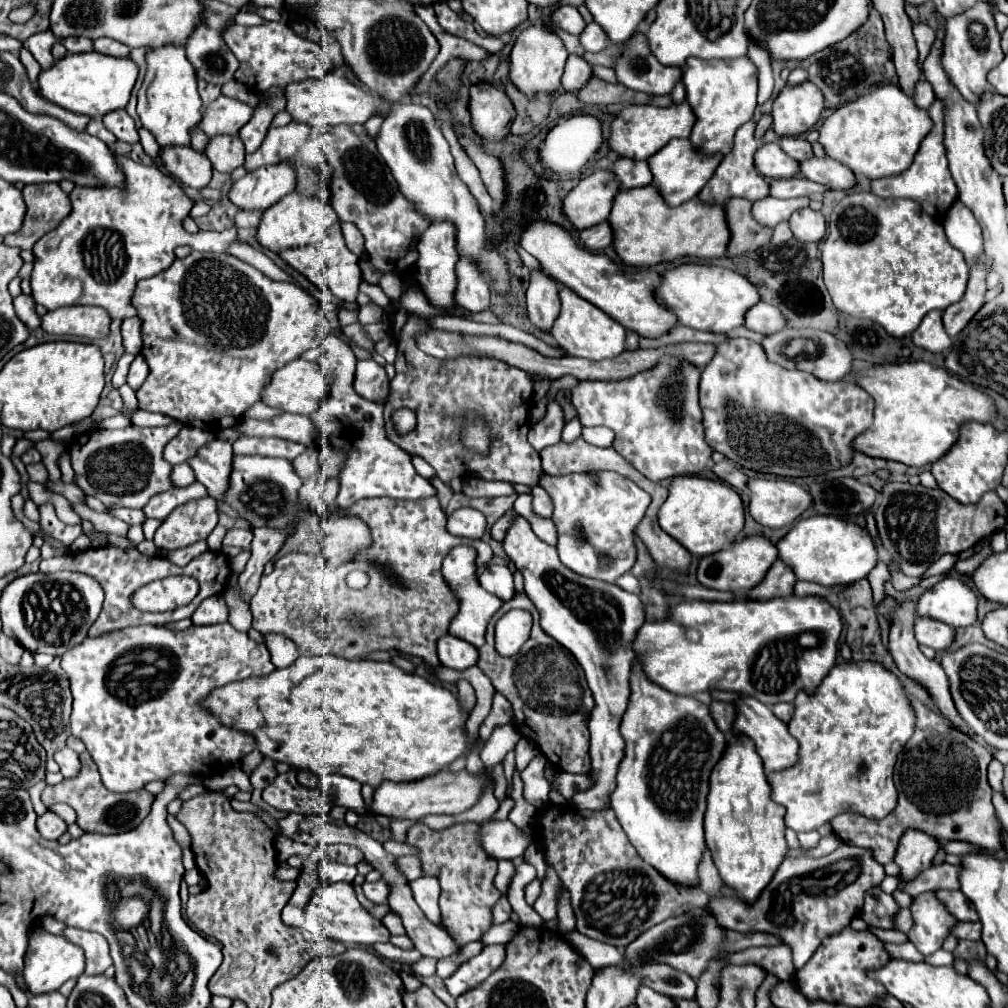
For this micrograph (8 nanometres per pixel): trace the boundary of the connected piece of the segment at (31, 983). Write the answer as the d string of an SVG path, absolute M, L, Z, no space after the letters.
M34 929L30 931L30 945L26 949L26 959L24 959L24 983L28 985L28 991L32 995L42 995L42 993L50 993L60 989L62 983L66 983L68 979L76 979L82 975L84 971L84 951L74 945L68 943L64 937L60 935L50 935L42 929Z

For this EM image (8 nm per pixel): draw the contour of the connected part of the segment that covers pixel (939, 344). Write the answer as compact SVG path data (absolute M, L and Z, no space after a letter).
M930 311L910 339L916 347L922 347L930 353L946 353L952 347L952 339L942 327L942 311Z

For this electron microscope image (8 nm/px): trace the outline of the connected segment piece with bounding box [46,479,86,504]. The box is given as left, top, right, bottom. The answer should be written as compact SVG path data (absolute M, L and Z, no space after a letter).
M48 479L46 485L55 493L63 495L71 503L86 504L85 495L76 484L66 484L63 481L54 483Z

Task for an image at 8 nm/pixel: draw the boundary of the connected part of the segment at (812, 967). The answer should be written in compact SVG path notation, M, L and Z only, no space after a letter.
M846 927L840 935L828 937L822 941L812 959L796 971L794 981L798 989L810 999L826 999L830 1003L844 1003L848 1007L870 1007L876 997L884 997L884 987L866 977L866 969L878 969L888 961L888 953L884 951L880 939L876 939L870 931L854 931Z

